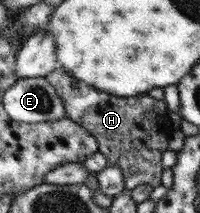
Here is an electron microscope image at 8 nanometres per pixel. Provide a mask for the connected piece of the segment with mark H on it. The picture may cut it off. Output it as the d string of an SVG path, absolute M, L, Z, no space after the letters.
M55 67L44 78L53 86L60 97L66 118L85 128L98 145L109 166L119 169L124 187L132 190L136 185L160 185L161 153L167 150L170 133L167 106L163 100L145 94L131 97L111 97L75 79L65 69Z

